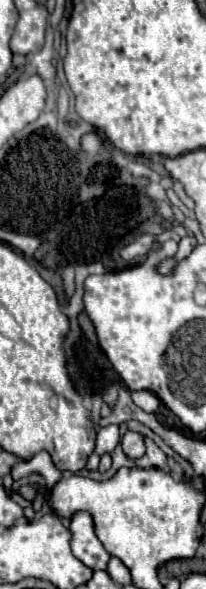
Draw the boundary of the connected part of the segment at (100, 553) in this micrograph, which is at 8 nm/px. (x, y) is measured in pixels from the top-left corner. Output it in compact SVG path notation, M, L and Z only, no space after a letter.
M88 511L74 513L70 531L72 531L72 553L92 569L106 569L110 555L94 533L92 515Z

